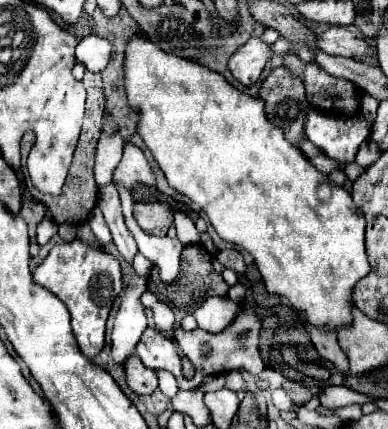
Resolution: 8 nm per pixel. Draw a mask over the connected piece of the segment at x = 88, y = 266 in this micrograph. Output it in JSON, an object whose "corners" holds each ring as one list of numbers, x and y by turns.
{"corners":[[74,239,70,243,54,245,48,257,36,267,32,279,64,301,72,315,72,331,84,357,94,359,104,347,104,327,111,311,112,301,122,291,122,273,118,261,106,251,92,249]]}

